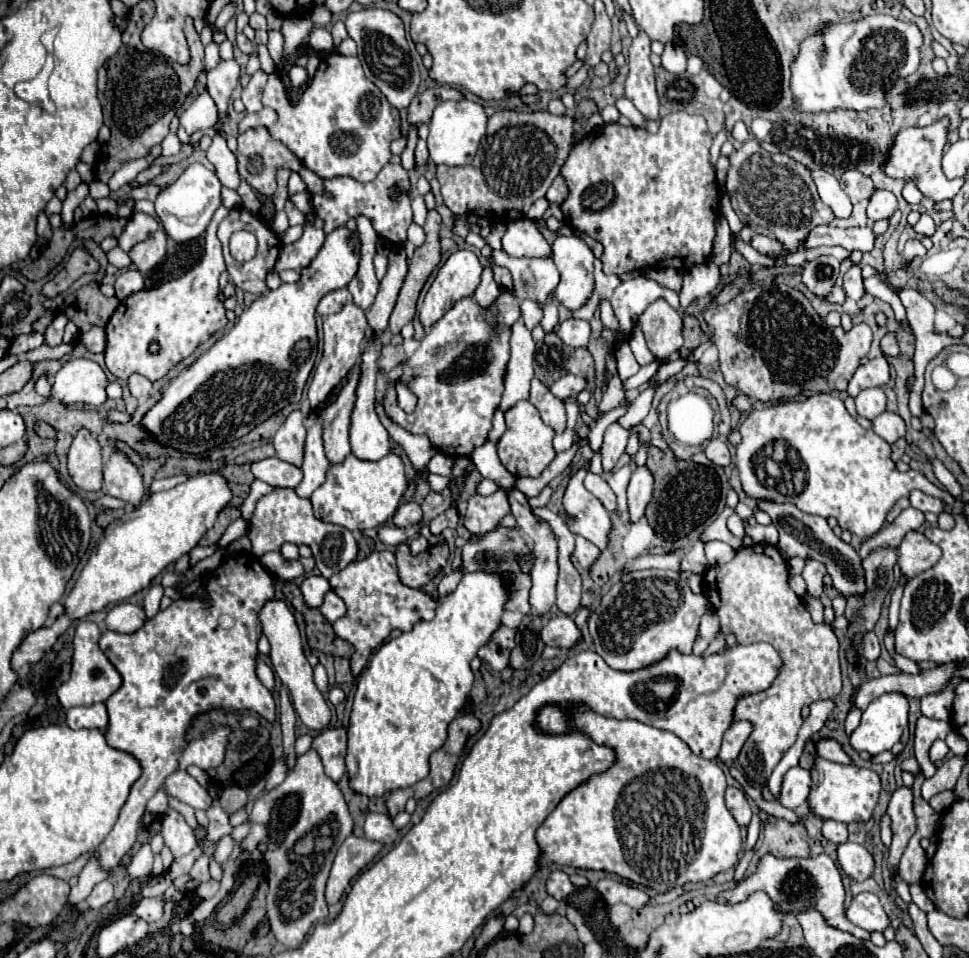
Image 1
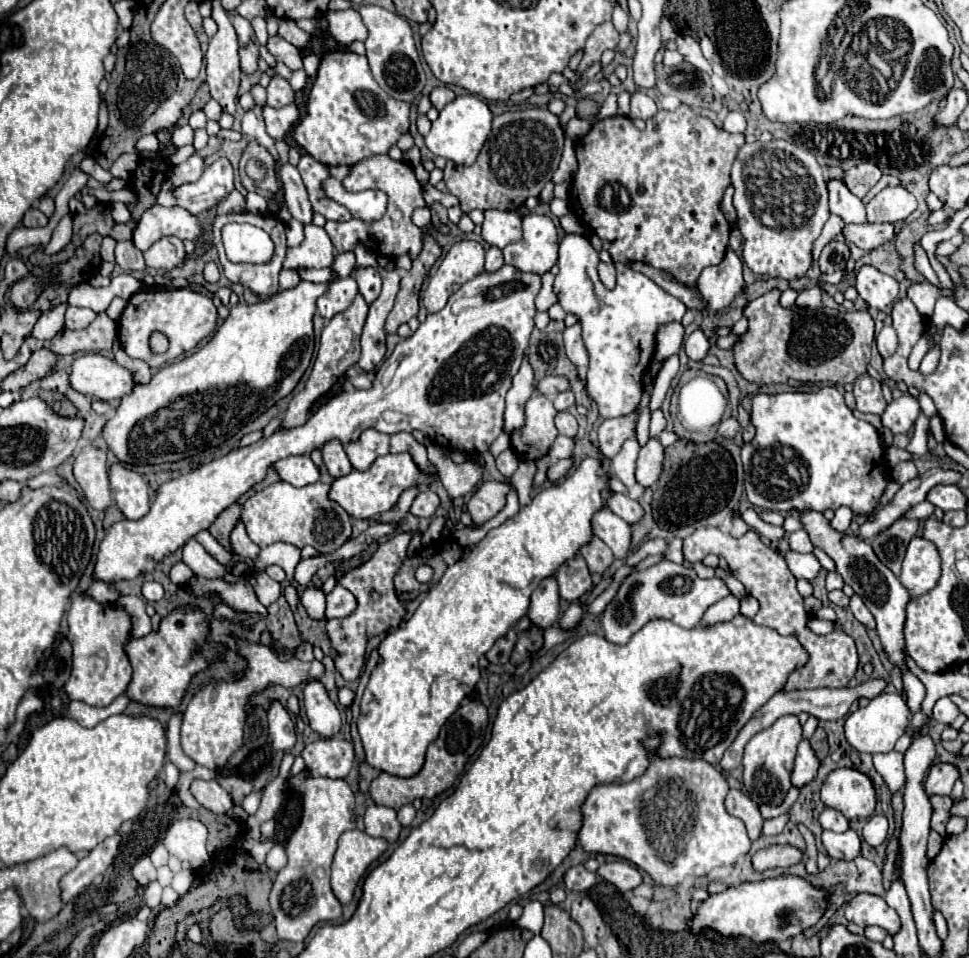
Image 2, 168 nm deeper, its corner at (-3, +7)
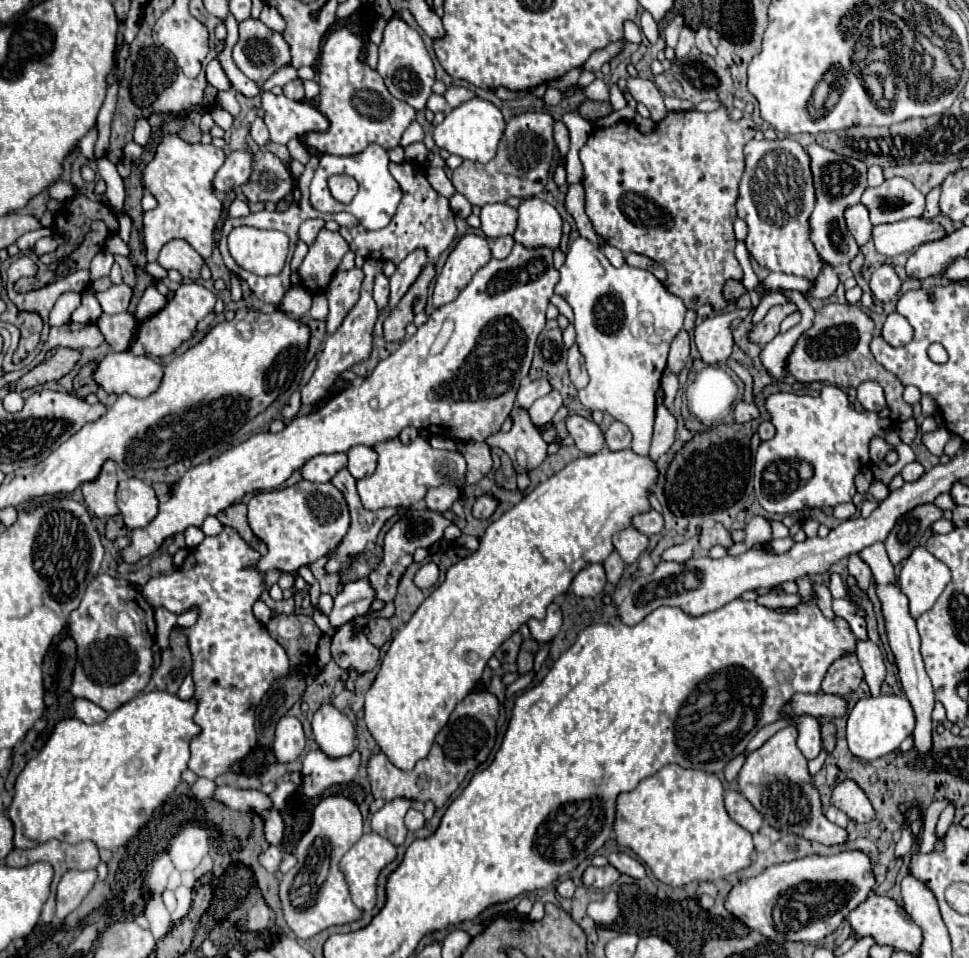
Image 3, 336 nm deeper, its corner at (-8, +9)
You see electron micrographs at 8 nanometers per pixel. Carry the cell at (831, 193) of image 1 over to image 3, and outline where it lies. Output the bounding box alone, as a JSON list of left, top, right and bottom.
[844,204,872,246]

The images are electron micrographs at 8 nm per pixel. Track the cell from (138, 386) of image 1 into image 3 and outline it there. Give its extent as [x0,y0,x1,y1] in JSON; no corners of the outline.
[98,312,136,352]

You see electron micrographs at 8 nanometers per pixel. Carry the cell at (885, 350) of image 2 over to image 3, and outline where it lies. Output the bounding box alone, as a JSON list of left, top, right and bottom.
[882,312,914,348]

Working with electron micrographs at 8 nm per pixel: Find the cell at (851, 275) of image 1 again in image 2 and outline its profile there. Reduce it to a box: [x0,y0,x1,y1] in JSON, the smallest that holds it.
[855,266,899,310]

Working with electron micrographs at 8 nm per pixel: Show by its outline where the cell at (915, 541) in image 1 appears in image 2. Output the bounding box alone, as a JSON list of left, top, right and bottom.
[899,536,941,598]

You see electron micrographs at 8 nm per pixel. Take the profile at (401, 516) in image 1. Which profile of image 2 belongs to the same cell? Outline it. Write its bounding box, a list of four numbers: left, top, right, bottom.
[411,488,439,518]

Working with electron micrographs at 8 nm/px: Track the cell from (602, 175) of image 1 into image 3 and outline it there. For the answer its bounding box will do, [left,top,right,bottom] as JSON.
[580,108,756,310]

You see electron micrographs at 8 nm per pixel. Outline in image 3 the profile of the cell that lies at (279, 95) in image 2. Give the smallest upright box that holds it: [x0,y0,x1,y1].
[282,78,304,100]

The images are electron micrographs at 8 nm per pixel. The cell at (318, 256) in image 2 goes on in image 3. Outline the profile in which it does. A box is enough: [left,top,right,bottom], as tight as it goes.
[298,228,348,294]

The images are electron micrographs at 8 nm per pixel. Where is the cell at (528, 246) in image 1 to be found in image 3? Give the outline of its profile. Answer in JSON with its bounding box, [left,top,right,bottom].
[480,204,516,238]

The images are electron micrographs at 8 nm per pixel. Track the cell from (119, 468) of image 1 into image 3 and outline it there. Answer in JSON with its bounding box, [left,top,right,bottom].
[118,478,158,528]

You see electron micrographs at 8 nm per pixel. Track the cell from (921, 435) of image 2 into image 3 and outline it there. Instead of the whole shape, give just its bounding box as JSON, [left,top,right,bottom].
[922,428,952,456]

